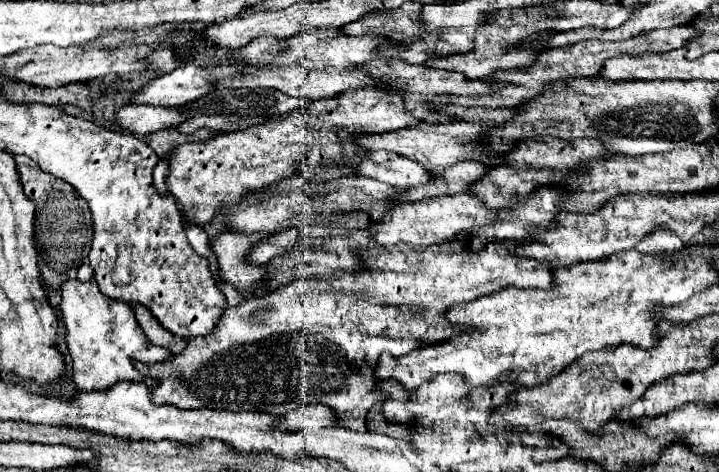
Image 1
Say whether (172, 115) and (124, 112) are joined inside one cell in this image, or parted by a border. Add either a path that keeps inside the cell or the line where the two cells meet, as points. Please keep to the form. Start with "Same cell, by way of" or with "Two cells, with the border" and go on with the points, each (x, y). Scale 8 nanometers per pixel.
Same cell, by way of (148, 113)

